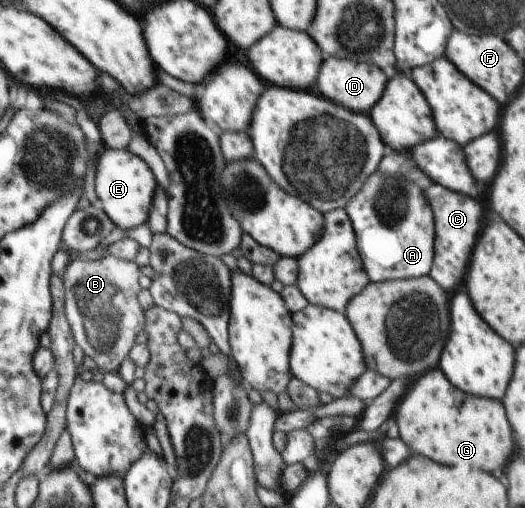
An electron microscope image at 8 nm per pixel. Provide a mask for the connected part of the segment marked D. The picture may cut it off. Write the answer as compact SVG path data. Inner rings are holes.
M327 57L327 60L323 60L323 64L319 68L319 76L317 76L313 90L327 100L331 100L331 102L344 106L353 112L368 114L368 112L371 112L371 108L381 100L387 84L389 84L389 76L375 64Z

